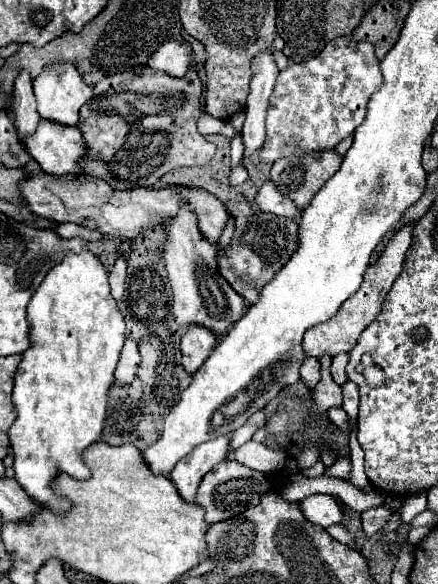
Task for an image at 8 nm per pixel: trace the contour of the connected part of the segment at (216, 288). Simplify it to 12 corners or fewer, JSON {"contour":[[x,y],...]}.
{"contour":[[187,203],[163,223],[173,315],[225,335],[245,301]]}

